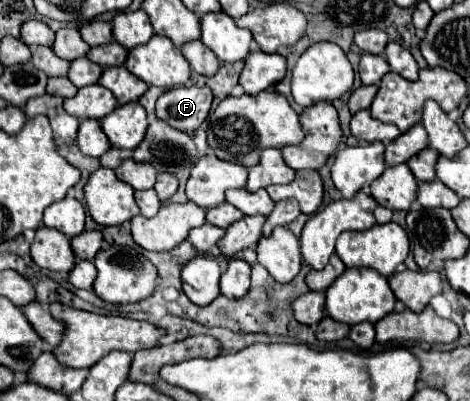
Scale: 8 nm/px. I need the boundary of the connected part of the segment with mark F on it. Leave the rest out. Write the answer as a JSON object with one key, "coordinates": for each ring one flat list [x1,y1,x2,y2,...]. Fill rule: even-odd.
{"coordinates":[[175,87,157,99,157,117,175,129,193,133,209,115,213,93,209,87]]}

